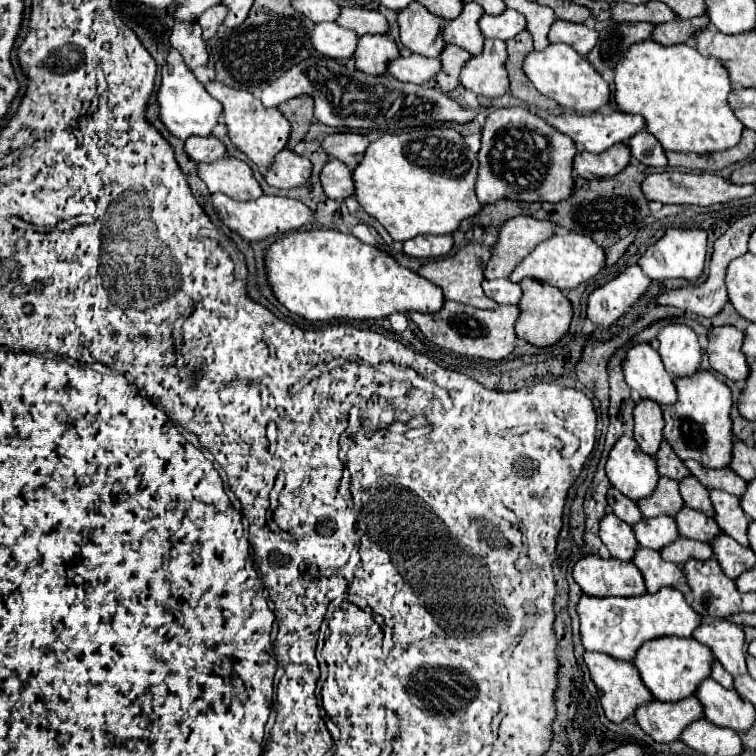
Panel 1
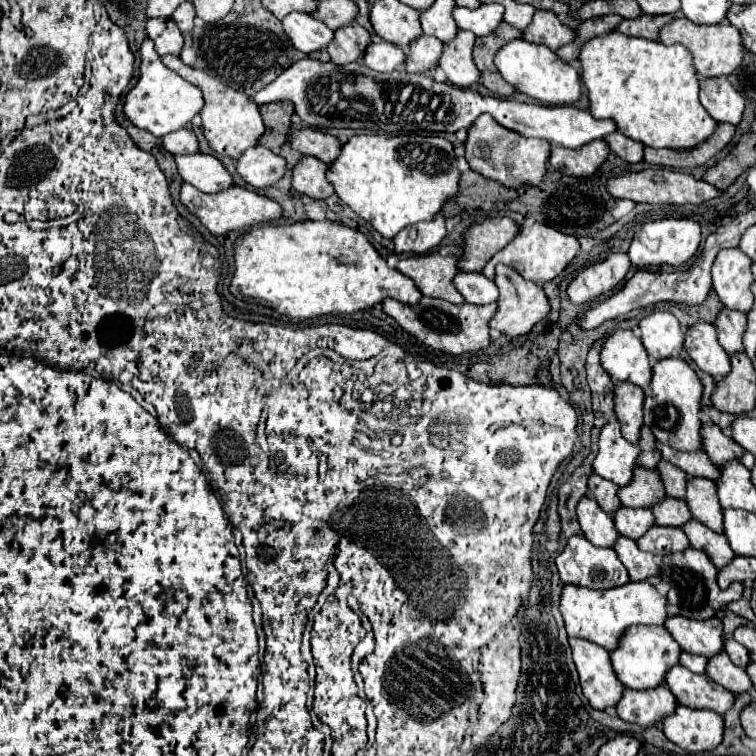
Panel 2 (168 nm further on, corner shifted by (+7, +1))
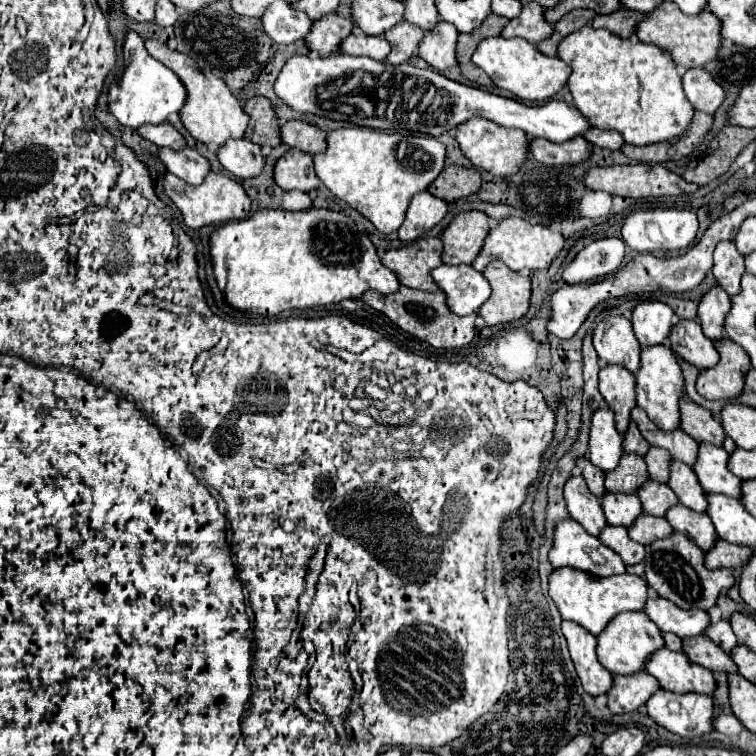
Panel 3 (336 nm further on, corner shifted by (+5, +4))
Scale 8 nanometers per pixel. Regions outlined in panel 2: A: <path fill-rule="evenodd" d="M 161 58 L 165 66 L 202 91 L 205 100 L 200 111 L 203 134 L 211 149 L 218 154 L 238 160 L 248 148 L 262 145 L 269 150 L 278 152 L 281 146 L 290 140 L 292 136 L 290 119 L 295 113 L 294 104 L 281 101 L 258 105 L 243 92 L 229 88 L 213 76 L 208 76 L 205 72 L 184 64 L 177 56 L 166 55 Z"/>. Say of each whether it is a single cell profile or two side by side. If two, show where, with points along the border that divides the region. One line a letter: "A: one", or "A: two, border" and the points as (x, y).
A: two, border (259, 105), (259, 114), (265, 125), (265, 131), (258, 141), (259, 144)

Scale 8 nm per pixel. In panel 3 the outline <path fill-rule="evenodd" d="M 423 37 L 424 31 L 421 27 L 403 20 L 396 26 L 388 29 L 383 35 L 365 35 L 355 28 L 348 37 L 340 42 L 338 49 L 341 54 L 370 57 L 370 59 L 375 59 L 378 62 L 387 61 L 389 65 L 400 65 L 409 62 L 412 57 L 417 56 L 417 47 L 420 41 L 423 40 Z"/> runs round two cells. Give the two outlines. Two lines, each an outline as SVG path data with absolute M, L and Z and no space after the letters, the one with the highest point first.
M403 20L384 32L383 36L391 45L386 61L389 65L400 65L417 56L417 47L423 40L424 31L421 27Z
M357 28L340 42L339 53L353 56L370 57L378 62L385 62L391 45L383 35L365 35Z

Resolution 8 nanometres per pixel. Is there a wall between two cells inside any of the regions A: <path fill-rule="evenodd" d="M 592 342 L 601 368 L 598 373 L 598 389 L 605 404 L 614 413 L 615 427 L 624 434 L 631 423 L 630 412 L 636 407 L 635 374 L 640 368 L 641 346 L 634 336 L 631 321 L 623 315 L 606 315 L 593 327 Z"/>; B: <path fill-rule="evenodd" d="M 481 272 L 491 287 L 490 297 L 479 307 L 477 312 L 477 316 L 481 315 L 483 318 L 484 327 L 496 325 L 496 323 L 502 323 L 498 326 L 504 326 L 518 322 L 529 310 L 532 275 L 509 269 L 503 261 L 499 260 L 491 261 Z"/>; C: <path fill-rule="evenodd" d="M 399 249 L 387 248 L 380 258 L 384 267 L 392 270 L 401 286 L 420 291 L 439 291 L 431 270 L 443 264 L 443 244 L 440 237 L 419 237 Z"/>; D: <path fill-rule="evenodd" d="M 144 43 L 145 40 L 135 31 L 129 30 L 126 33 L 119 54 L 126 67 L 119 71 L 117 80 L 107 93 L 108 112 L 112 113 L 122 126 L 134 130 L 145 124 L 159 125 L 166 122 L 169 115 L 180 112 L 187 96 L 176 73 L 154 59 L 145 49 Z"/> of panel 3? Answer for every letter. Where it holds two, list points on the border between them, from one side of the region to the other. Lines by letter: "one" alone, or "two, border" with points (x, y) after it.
A: two, border (601, 365), (605, 363), (619, 364), (634, 374)
B: one
C: one
D: one

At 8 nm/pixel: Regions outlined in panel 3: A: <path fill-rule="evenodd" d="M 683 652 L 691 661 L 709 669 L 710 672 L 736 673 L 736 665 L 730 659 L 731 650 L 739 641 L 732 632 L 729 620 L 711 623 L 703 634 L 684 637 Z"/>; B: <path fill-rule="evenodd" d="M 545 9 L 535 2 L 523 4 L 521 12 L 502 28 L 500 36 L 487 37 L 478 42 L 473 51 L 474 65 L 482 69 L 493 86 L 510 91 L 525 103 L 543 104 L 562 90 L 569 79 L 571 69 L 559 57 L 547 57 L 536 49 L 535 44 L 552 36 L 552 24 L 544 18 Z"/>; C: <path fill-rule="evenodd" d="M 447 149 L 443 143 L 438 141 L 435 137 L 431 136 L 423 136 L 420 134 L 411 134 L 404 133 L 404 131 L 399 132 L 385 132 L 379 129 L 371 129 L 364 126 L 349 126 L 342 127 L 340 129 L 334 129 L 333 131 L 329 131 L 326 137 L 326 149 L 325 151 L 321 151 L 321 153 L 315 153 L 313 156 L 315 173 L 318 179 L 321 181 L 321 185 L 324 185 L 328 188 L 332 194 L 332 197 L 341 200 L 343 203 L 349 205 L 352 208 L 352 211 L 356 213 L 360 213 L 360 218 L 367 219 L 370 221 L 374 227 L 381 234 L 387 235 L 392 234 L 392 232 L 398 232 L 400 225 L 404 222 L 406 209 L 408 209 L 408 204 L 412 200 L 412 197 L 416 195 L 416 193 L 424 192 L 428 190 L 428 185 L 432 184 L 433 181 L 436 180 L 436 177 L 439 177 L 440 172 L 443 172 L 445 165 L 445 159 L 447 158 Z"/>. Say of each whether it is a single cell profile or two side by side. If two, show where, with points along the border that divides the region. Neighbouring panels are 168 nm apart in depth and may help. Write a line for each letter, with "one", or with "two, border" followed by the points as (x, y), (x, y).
A: two, border (703, 634), (705, 633), (709, 636), (728, 653)
B: two, border (500, 36), (520, 36), (534, 44)
C: one

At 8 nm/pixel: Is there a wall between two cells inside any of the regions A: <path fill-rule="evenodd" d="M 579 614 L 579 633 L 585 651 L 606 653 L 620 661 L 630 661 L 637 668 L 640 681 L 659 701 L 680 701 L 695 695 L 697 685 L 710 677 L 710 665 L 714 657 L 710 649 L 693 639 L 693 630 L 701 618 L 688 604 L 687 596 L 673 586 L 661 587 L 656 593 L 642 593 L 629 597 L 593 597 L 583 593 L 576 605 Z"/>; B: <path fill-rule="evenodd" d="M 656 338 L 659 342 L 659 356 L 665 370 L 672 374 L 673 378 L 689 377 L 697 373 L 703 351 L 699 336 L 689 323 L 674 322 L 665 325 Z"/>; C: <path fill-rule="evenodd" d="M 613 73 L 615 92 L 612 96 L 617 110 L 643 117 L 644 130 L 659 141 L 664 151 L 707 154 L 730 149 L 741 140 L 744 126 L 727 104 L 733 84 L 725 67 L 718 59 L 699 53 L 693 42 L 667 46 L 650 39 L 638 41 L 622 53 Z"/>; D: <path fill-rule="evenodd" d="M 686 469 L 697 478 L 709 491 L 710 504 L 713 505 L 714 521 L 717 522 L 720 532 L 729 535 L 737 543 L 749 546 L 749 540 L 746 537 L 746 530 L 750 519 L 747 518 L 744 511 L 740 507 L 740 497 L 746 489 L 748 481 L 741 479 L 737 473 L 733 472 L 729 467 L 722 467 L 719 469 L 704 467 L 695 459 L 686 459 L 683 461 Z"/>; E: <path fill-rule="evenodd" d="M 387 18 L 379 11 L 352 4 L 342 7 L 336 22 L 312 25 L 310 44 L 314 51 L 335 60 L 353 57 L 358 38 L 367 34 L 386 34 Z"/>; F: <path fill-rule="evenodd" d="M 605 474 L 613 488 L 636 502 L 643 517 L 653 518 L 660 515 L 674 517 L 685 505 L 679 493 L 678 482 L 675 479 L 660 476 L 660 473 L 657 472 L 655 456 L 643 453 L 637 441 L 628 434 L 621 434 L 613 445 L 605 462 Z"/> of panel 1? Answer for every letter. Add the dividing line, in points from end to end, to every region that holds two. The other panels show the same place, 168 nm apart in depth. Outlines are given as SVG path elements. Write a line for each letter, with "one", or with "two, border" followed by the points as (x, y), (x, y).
A: two, border (691, 638), (675, 635), (650, 638), (636, 651), (632, 659), (633, 661)
B: one
C: one
D: two, border (708, 489), (717, 488), (725, 490), (739, 498)
E: two, border (336, 21), (347, 28), (358, 37)
F: two, border (660, 476), (652, 491), (648, 495), (639, 498), (636, 502)

